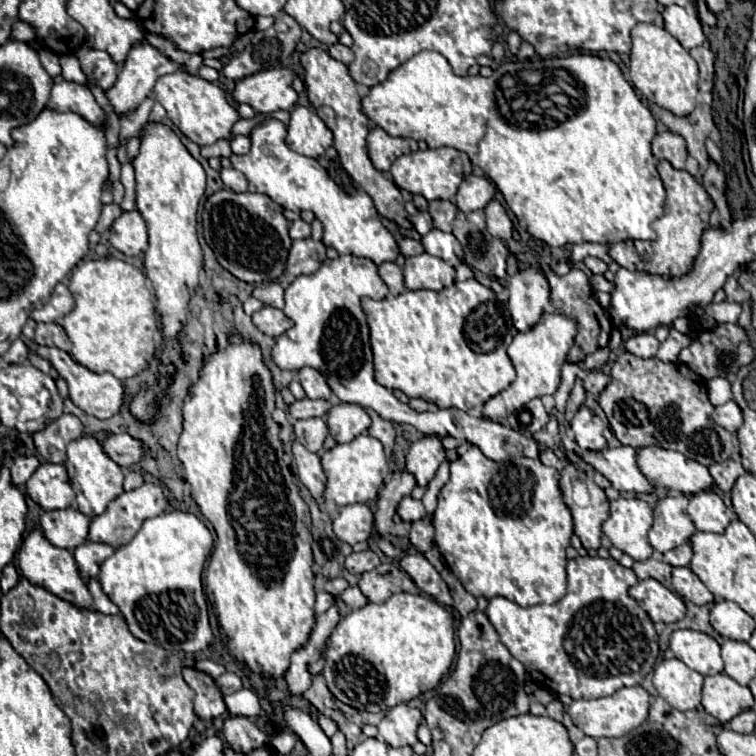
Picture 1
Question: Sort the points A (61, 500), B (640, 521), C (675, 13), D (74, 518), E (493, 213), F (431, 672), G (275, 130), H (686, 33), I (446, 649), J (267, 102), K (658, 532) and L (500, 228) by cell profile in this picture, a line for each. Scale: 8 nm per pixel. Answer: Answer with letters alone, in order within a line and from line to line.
A
B
C H
D
E L
F I
G
J
K

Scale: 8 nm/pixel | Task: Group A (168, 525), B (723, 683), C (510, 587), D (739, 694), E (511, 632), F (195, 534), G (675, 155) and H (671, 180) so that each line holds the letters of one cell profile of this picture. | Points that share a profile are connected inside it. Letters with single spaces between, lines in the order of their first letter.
A F
B D
C
E
G
H

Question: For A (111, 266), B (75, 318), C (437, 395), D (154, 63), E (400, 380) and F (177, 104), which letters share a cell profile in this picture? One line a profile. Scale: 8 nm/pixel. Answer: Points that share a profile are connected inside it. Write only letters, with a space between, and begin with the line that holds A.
A B
C E
D
F

